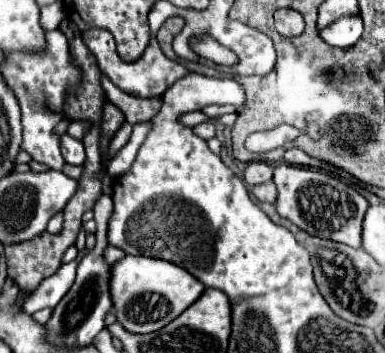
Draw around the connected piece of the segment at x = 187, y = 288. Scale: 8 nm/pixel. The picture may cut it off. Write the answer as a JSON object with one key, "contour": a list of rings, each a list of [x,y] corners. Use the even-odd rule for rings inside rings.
{"contour":[[[127,255],[113,265],[111,271],[111,297],[115,305],[117,321],[131,333],[151,333],[175,317],[179,317],[189,305],[193,305],[205,291],[205,285],[199,283],[189,271],[167,263],[163,259],[151,259],[141,255]]]}

